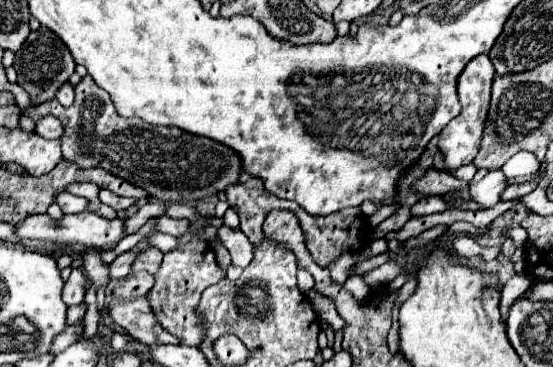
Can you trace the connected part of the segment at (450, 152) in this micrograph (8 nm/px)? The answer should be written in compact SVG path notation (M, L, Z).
M479 54L477 58L473 58L467 68L461 72L459 80L457 80L457 96L461 102L461 114L457 114L441 132L439 132L439 150L443 152L445 158L445 166L449 170L455 170L459 166L465 166L469 162L473 162L473 158L477 156L477 150L481 148L481 132L485 126L485 118L489 112L489 94L491 94L491 84L495 78L495 70L493 64L489 60L487 54Z

